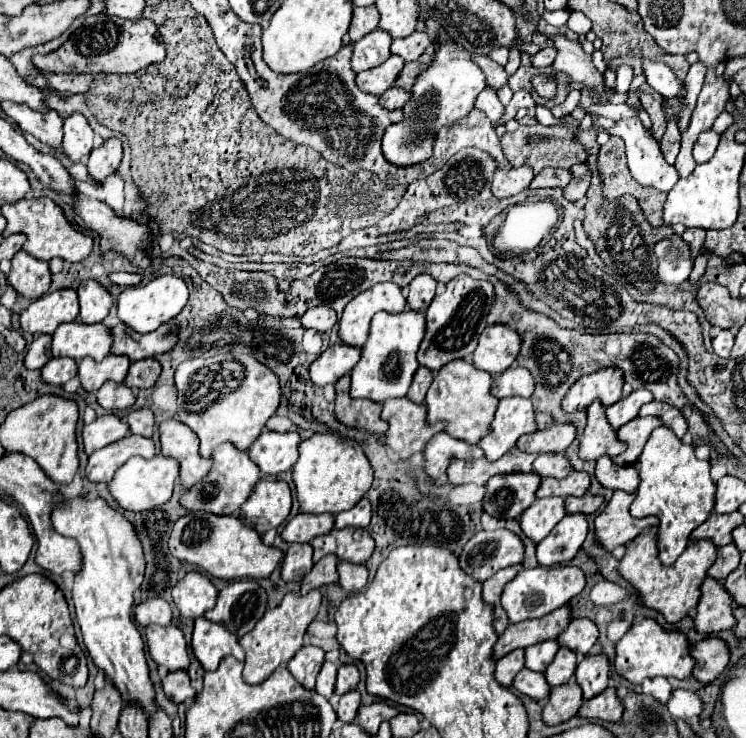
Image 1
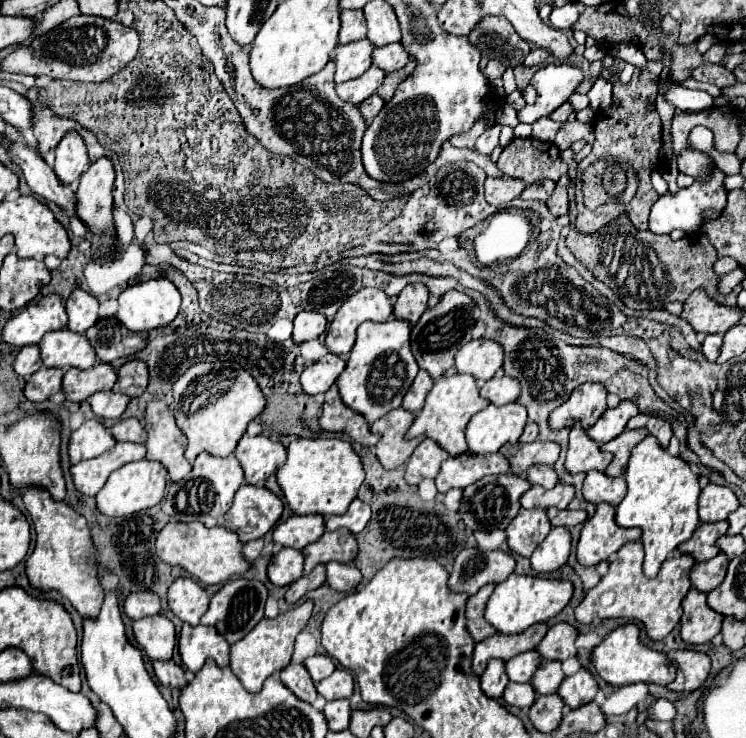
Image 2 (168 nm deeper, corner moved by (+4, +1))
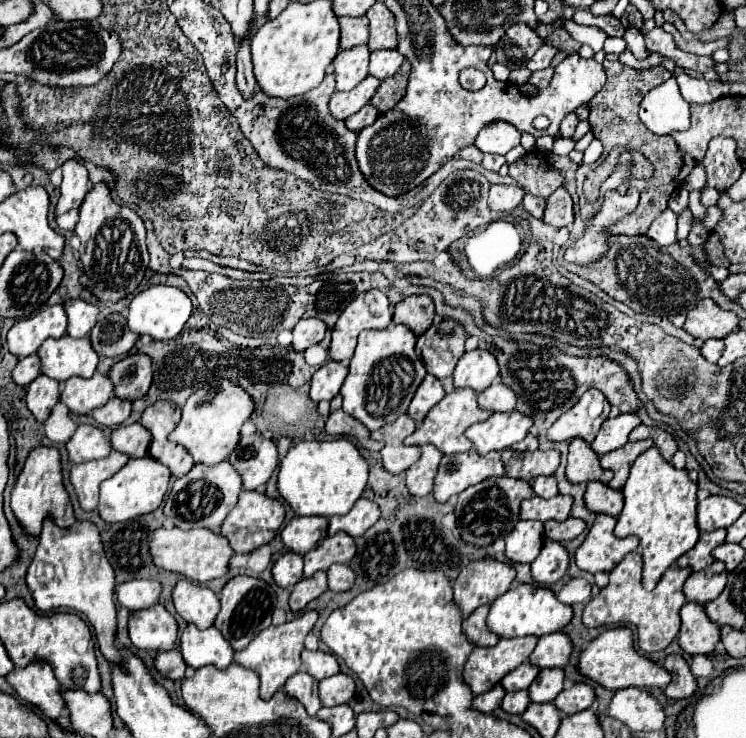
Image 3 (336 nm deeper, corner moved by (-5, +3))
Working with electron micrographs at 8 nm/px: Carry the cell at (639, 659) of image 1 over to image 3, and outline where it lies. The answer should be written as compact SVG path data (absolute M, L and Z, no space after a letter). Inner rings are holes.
M612 628L612 630L602 632L598 638L594 638L590 642L590 646L580 652L578 672L582 676L598 682L606 690L620 690L620 688L630 688L630 686L634 686L634 688L650 688L650 686L664 688L670 682L670 674L664 672L662 666L656 666L654 662L646 660L644 656L640 656L634 650L630 628Z

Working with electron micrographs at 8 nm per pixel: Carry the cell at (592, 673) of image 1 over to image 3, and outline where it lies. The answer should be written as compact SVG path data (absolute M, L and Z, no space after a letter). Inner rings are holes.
M574 684L572 688L562 690L556 696L554 706L562 714L570 716L570 714L576 714L576 712L582 712L582 710L590 708L592 702L594 702L594 690L592 690L592 686L588 686L588 684Z

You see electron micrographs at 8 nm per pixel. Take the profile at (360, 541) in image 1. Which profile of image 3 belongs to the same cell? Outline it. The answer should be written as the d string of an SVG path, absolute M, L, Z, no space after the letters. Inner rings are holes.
M340 532L322 540L320 546L304 554L304 576L310 578L318 570L328 570L332 564L348 564L356 554L354 538Z

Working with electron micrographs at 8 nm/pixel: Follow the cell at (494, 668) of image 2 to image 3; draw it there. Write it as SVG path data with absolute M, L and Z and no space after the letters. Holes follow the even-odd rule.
M500 684L498 686L494 686L492 690L488 690L488 692L484 692L482 696L476 696L474 700L472 700L472 710L478 710L478 712L484 712L484 714L490 714L492 710L496 710L498 706L500 706L500 702L502 702L502 698L504 698L504 690L500 688Z

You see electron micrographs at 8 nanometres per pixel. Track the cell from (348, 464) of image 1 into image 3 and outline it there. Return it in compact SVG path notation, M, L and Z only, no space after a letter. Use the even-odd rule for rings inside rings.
M328 440L328 442L298 442L290 448L290 452L282 458L278 470L278 494L290 504L290 508L298 516L334 516L334 514L348 514L354 502L362 496L362 490L368 480L368 462L360 456L358 448L346 440Z

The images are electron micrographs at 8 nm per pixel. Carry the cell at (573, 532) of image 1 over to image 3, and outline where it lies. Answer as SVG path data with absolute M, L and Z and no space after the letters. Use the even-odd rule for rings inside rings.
M544 542L538 558L530 564L530 568L532 568L534 582L550 586L566 574L566 570L568 570L568 550L564 548L564 544Z

